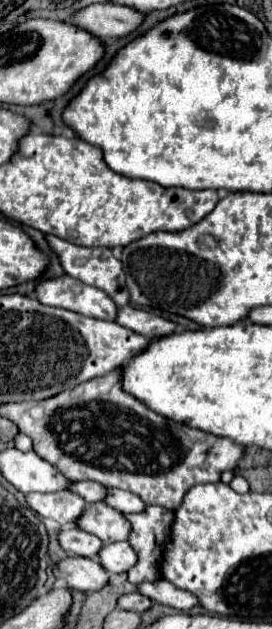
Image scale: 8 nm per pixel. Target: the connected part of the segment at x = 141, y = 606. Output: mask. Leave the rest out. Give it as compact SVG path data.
M134 592L134 594L126 594L120 598L120 608L132 610L132 612L146 612L152 608L152 600L142 596L140 592Z

